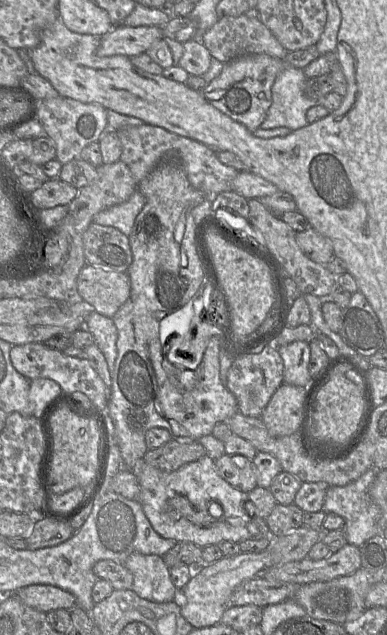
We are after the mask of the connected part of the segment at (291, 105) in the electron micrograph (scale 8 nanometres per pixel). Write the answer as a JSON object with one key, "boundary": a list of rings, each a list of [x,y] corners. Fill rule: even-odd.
{"boundary":[[[287,64],[272,86],[272,104],[260,128],[286,127],[295,131],[309,124],[307,111],[320,100],[305,95],[307,80],[302,69]]]}

